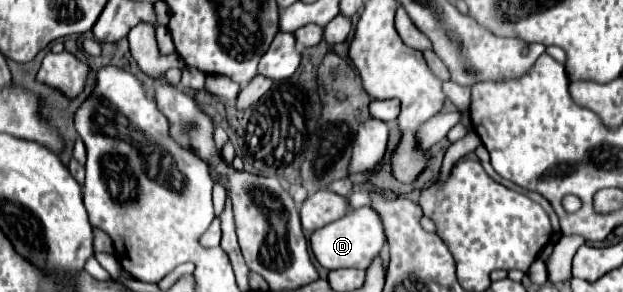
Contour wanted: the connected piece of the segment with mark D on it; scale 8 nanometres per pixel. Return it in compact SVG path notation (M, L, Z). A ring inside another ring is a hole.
M361 207L351 211L347 217L341 217L323 229L317 229L311 239L311 249L315 259L325 269L343 269L343 267L355 267L355 269L367 269L371 265L371 259L379 255L383 243L385 243L385 231L381 217L371 207Z

